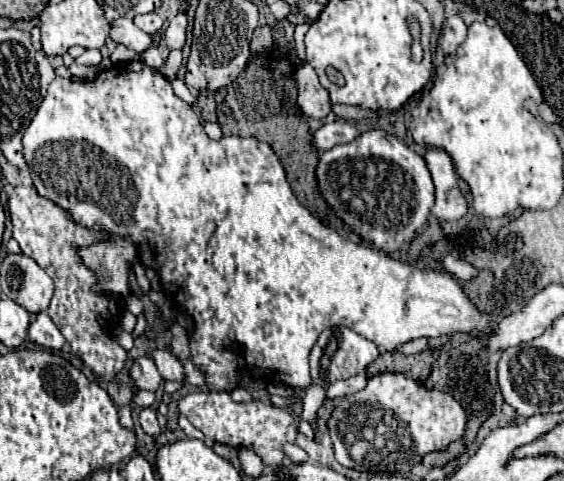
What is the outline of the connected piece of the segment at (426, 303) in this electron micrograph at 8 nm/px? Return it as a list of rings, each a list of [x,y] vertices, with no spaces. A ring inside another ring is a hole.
[[[130,60],[130,62],[118,62],[110,66],[108,70],[102,70],[94,80],[64,80],[56,76],[56,80],[50,84],[48,94],[44,96],[36,116],[32,118],[30,126],[24,132],[22,138],[24,146],[24,158],[30,168],[34,188],[42,198],[48,198],[56,202],[72,222],[92,228],[92,230],[108,230],[112,236],[130,238],[140,252],[140,260],[146,268],[152,268],[156,276],[162,282],[164,296],[170,300],[172,306],[180,306],[192,320],[194,330],[190,334],[190,352],[194,366],[204,374],[206,388],[210,392],[232,392],[236,388],[234,374],[242,370],[252,370],[256,376],[264,378],[266,382],[284,384],[284,386],[298,386],[308,388],[310,384],[310,366],[308,366],[308,354],[320,336],[322,330],[332,326],[348,326],[356,334],[368,338],[378,346],[380,352],[394,352],[408,340],[416,338],[434,338],[442,334],[454,334],[454,332],[470,332],[472,336],[478,336],[484,332],[484,328],[492,330],[492,324],[500,314],[500,310],[492,310],[490,314],[480,314],[476,306],[468,300],[456,278],[452,278],[446,272],[434,272],[426,268],[412,268],[410,264],[404,264],[400,260],[390,258],[382,250],[368,248],[362,242],[352,242],[342,238],[336,230],[324,226],[318,218],[314,218],[308,208],[304,208],[296,196],[290,190],[290,184],[286,180],[284,168],[270,148],[270,144],[260,142],[256,138],[238,138],[238,136],[222,136],[220,140],[208,138],[208,134],[202,128],[200,118],[192,110],[190,104],[180,100],[172,92],[172,84],[154,68],[146,66],[142,60]],[[230,342],[238,342],[242,352],[230,354]]]

